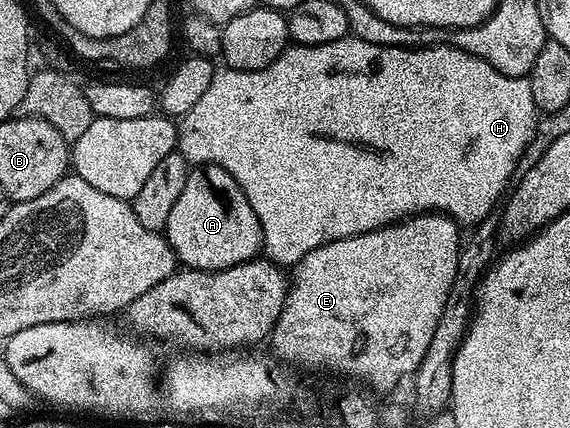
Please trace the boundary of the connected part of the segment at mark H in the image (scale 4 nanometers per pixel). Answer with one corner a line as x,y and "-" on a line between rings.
351,35
334,43
293,44
265,69
242,71
224,67
221,68
221,73
220,70
213,72
206,95
202,95
202,99
198,99
198,103
194,103
194,107
190,107
190,111
184,114
178,125
179,152
184,154
189,163
217,165
234,178
246,195
250,207
254,207
254,215
258,215
258,223
264,236
262,253
267,260
281,267
292,267
303,257
310,255
310,251
326,243
359,233
369,233
417,213
447,213
461,226
475,227
480,221
490,217
493,212
491,209
496,204
496,208
501,204
513,180
515,164
531,142
538,120
538,110
534,95
530,95
527,77
502,75
502,71
490,67
490,63
447,43
428,45
425,49
412,48
402,45
375,45

